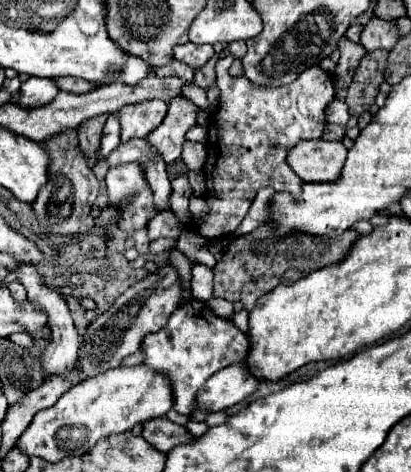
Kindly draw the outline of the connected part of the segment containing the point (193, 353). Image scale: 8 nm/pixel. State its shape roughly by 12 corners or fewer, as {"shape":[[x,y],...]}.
{"shape":[[202,301],[146,335],[144,365],[190,415],[206,379],[248,355],[248,335]]}

